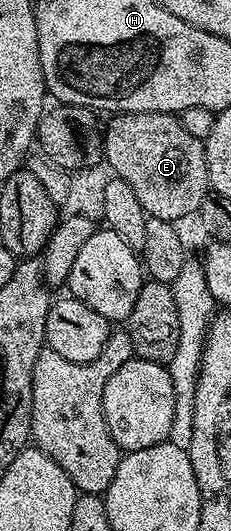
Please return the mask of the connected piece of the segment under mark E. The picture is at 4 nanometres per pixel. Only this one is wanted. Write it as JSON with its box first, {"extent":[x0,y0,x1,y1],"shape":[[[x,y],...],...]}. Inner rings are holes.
{"extent":[102,111,212,221],"shape":[[[123,111],[111,119],[114,120],[104,127],[102,154],[105,161],[112,165],[116,176],[132,187],[147,216],[152,219],[179,221],[185,215],[193,216],[197,213],[202,207],[204,197],[212,191],[205,142],[192,137],[192,133],[187,133],[184,125],[180,125],[178,115],[168,111]]]}

